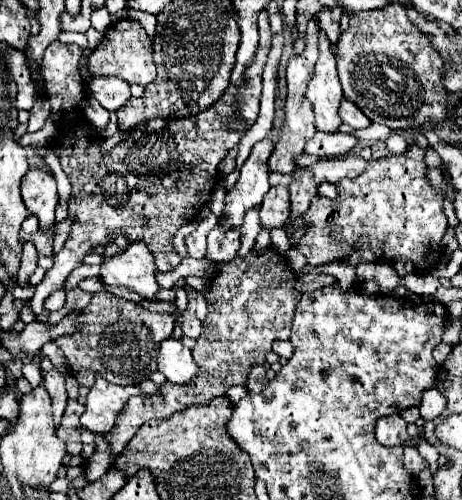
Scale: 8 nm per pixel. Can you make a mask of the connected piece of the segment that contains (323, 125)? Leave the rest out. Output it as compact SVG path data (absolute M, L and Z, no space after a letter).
M321 32L321 58L315 66L313 78L307 88L307 100L315 110L315 126L319 132L337 132L341 126L341 118L337 114L339 102L343 100L343 92L339 88L339 76L335 68L335 58L329 50L329 42Z

